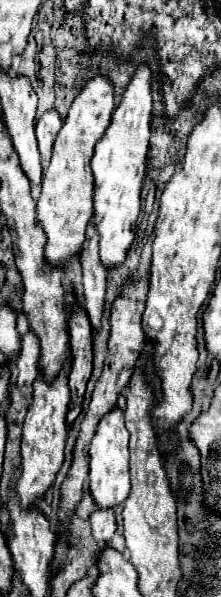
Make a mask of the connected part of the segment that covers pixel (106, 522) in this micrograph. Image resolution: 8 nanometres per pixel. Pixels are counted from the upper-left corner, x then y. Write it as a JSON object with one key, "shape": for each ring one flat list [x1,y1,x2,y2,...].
{"shape":[[96,509,90,515,90,523,92,523,92,537,98,543,106,543,110,541,110,537,116,531,116,519,114,519,114,509]]}

